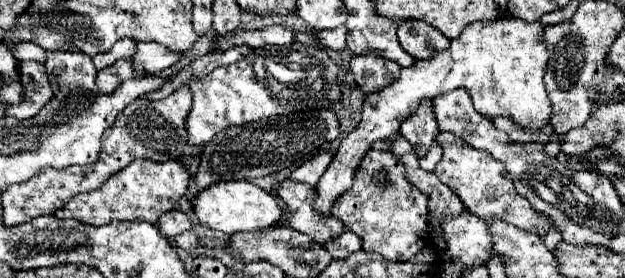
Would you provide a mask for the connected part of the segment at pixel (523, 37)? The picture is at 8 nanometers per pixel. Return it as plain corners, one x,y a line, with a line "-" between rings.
507,16
497,18
497,22
473,22
459,38
451,40
447,50
437,52
431,60
419,60
413,66
403,68
391,86
365,98
359,126
341,140
341,146
315,188
315,212
323,218
331,216
331,204
353,184
355,170
371,144
379,138
385,140
399,134
401,122
417,110
423,98
431,100
449,90
465,88
471,94
475,110
485,118
493,120
497,116
505,116
521,130
541,130
549,124
551,116
551,102
543,84
547,58
549,54
543,42
543,26
539,22
529,24

